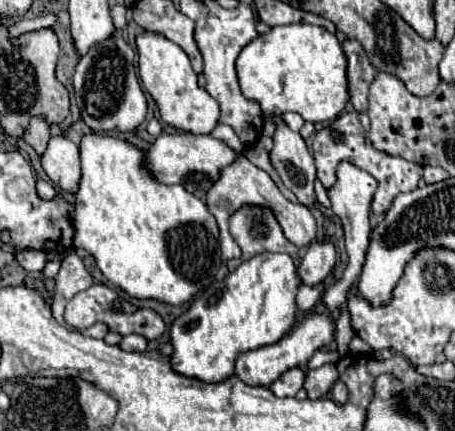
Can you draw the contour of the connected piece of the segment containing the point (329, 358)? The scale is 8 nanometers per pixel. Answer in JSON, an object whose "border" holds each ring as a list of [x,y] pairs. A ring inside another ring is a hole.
{"border":[[[318,350],[318,352],[310,358],[308,368],[312,370],[312,368],[318,368],[318,366],[322,366],[322,364],[326,364],[326,362],[338,362],[336,350]]]}

